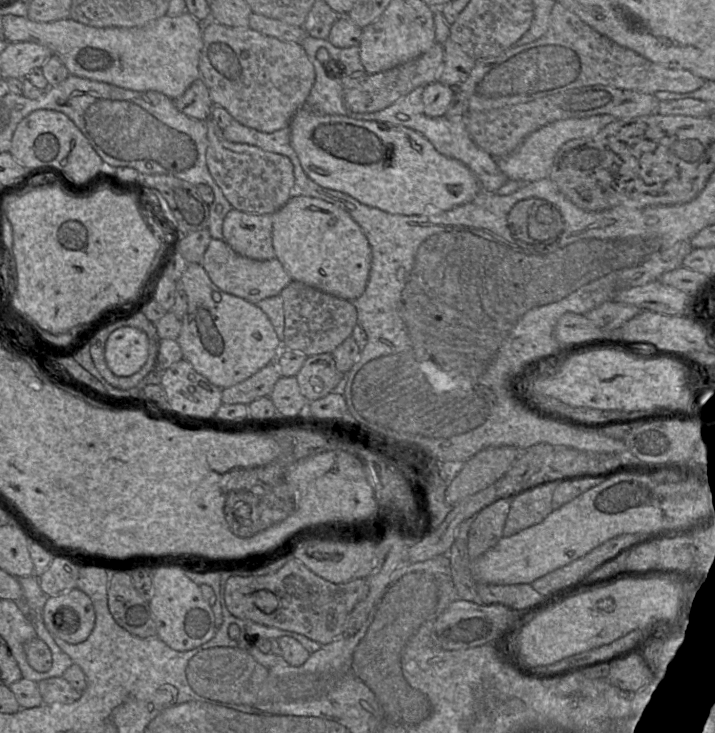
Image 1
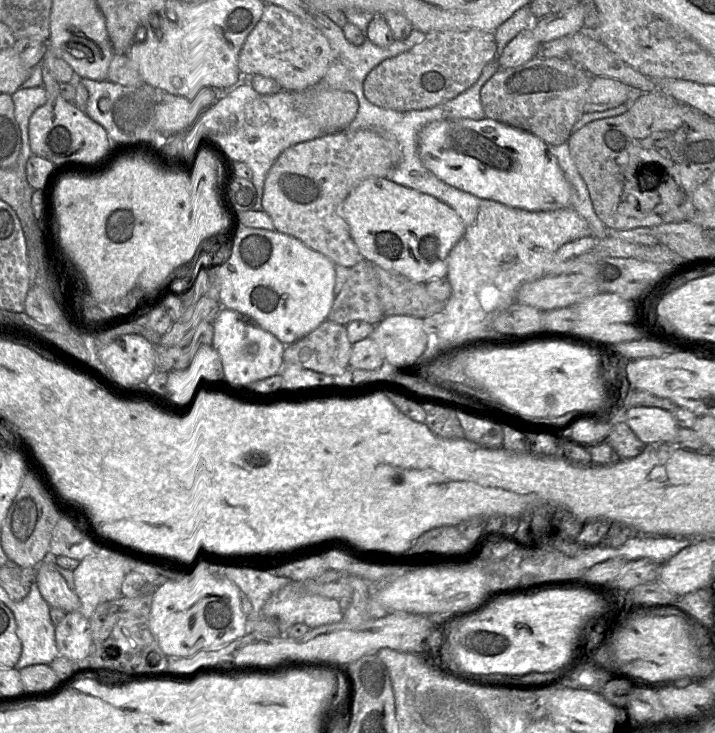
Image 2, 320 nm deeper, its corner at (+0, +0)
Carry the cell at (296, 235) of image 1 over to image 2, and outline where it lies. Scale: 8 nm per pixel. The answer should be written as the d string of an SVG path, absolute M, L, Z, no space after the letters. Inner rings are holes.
M371 178L365 181L350 193L334 213L325 218L324 231L327 234L327 243L334 243L336 239L343 242L344 225L362 260L422 284L446 277L446 259L465 233L465 223L447 204L430 195L395 184L389 178Z

